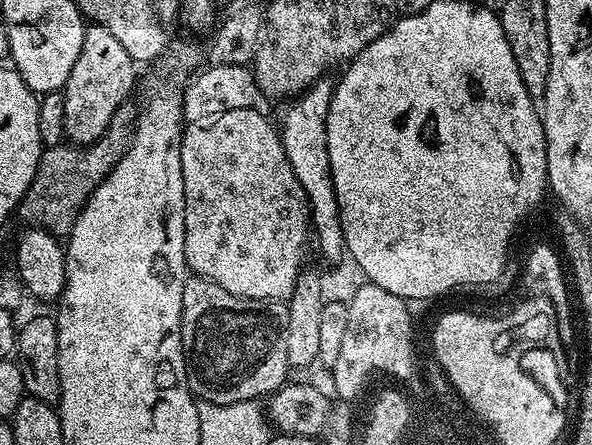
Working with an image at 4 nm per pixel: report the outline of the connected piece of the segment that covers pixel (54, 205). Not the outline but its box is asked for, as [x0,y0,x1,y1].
[17,100,137,236]

